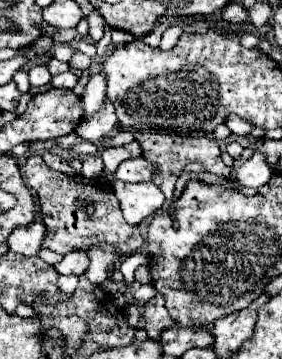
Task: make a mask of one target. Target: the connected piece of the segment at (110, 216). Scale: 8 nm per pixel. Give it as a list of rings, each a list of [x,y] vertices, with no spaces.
[[[32,154],[24,164],[26,184],[38,192],[42,222],[46,224],[46,238],[42,248],[54,250],[58,254],[68,254],[74,250],[86,250],[94,244],[114,244],[122,250],[122,256],[136,254],[142,248],[144,238],[138,226],[130,226],[120,212],[118,198],[112,192],[112,184],[104,178],[84,178],[84,176],[68,176],[48,168],[40,154]]]

